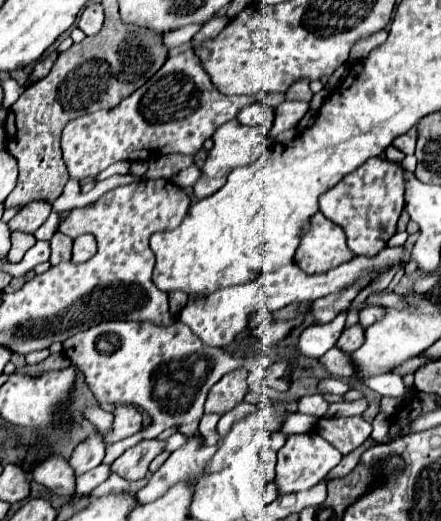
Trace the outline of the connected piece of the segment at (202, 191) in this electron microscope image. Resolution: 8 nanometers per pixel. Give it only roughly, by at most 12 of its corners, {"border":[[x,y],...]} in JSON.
{"border":[[237,119],[217,127],[197,199],[225,185],[233,167],[257,161],[269,129]]}

